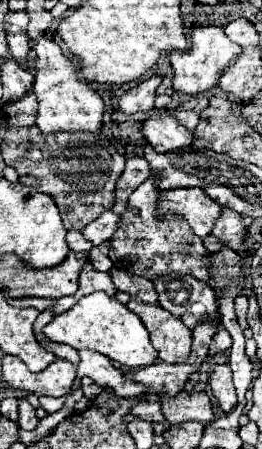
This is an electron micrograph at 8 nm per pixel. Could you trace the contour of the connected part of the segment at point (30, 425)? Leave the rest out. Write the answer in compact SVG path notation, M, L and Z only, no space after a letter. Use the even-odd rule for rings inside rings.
M18 398L18 412L20 412L20 418L18 418L18 426L22 430L34 430L36 424L38 424L38 418L36 418L36 410L30 406L30 402L26 398Z

